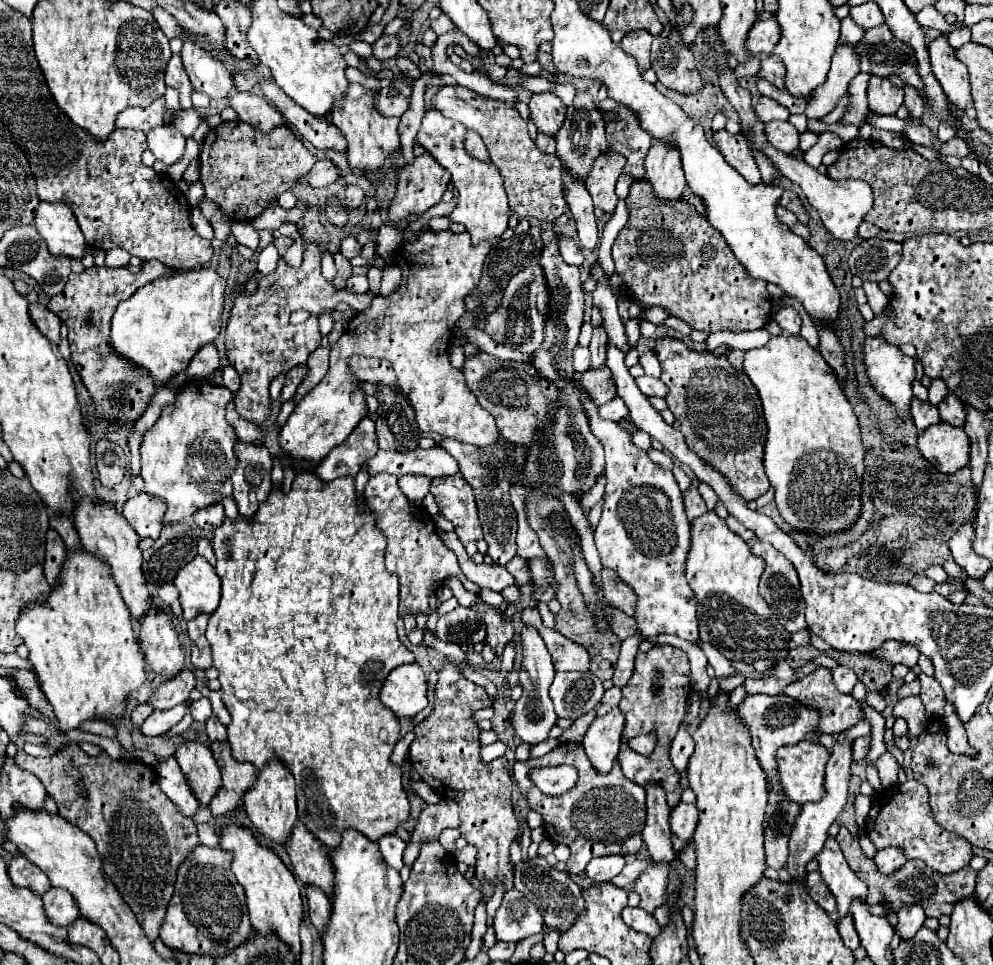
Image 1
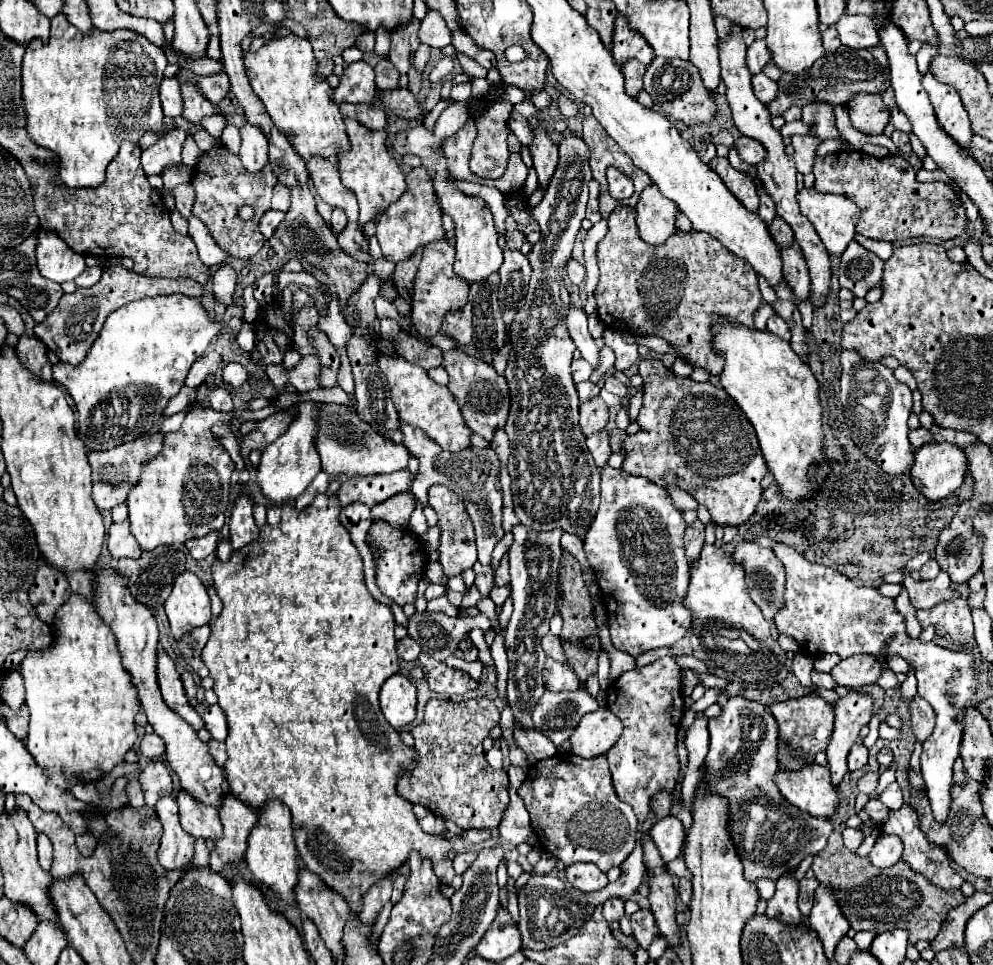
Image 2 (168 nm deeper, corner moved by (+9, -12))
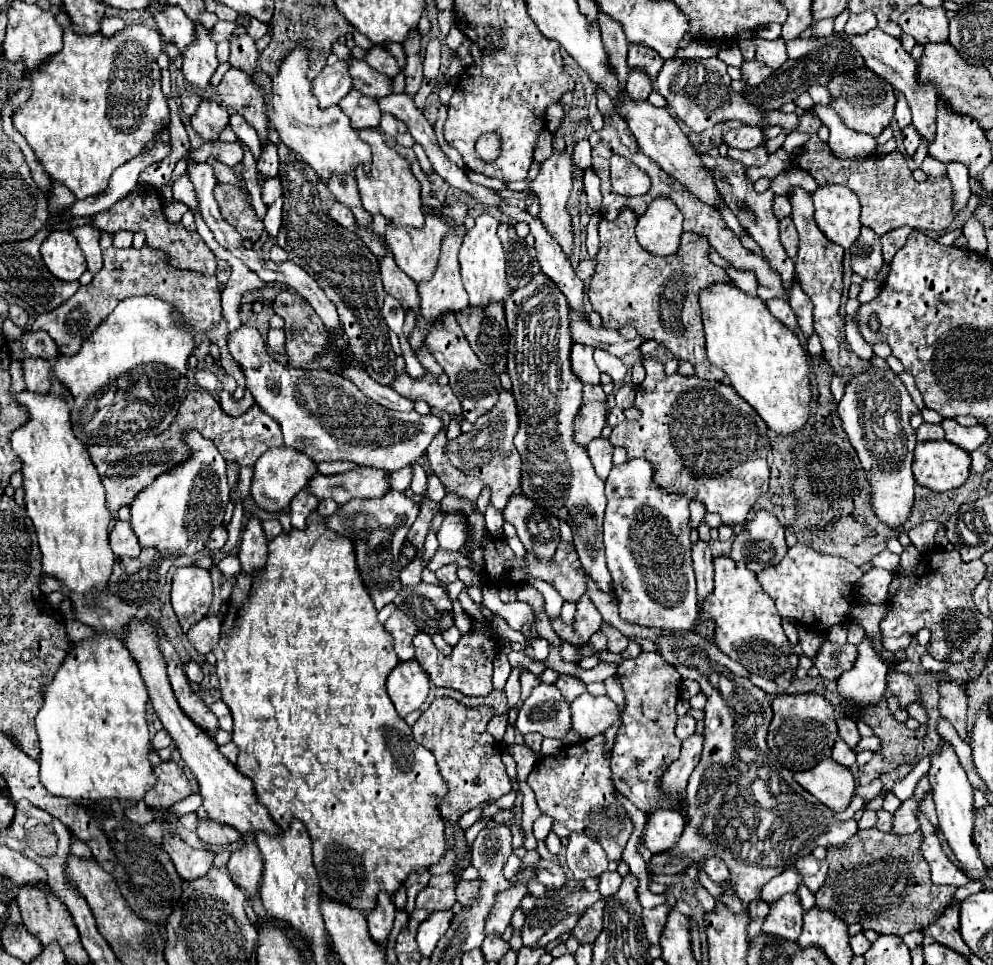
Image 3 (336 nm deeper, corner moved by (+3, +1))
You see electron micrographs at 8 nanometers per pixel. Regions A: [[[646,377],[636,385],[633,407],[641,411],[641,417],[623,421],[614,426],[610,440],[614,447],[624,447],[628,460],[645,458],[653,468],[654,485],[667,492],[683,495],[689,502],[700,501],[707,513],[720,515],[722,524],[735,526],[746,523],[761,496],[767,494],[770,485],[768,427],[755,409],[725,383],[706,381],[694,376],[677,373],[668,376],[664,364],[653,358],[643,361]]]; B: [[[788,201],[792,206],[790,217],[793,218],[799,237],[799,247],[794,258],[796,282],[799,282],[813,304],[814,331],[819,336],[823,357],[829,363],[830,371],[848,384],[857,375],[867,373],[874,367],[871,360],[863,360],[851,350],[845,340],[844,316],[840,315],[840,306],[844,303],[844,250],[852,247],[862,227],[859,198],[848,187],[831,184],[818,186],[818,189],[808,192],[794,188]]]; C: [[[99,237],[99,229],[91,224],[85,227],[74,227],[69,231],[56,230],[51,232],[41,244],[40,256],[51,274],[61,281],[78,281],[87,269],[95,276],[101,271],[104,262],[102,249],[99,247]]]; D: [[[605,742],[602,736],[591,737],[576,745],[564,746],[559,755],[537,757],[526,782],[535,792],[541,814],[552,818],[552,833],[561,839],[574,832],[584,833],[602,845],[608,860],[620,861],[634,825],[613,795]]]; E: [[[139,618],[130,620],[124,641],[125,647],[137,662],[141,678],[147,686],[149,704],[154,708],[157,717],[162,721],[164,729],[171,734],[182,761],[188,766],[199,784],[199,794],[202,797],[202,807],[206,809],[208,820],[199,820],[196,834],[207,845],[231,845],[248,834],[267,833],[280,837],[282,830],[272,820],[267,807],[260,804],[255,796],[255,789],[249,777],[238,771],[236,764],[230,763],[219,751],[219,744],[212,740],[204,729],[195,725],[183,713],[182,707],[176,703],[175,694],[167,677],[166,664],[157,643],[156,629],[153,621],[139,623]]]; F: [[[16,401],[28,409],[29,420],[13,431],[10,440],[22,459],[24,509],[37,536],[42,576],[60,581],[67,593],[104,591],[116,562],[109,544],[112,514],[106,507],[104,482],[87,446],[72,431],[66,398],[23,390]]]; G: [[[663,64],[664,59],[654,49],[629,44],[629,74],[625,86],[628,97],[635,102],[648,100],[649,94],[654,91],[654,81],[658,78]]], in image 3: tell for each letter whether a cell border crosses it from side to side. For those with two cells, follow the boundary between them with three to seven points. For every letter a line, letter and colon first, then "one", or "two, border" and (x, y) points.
A: one
B: two, border (811, 191), (813, 220), (816, 226), (829, 239), (844, 249)
C: two, border (70, 230), (80, 249), (88, 268)
D: one
E: two, border (208, 820), (229, 824), (242, 835)
F: one
G: two, border (629, 70), (640, 68), (653, 82)

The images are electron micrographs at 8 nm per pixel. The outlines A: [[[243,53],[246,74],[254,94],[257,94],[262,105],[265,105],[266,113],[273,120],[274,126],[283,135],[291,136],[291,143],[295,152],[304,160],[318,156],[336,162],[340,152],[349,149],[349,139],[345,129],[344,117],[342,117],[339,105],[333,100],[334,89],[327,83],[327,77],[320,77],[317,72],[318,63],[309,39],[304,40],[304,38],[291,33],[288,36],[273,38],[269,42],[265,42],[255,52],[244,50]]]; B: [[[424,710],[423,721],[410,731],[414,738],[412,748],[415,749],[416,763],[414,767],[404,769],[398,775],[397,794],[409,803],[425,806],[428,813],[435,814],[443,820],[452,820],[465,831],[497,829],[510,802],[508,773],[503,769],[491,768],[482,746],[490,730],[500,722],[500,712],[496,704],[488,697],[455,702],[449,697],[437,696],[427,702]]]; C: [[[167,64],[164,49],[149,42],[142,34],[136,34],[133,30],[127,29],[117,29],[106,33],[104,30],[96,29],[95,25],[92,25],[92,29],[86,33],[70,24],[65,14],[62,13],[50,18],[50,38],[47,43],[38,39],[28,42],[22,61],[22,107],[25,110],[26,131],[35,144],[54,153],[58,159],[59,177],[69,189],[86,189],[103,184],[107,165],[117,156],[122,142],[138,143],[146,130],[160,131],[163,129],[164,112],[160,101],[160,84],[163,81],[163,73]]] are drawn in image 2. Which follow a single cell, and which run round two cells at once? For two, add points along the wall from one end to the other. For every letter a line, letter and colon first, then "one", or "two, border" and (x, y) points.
A: one
B: one
C: one

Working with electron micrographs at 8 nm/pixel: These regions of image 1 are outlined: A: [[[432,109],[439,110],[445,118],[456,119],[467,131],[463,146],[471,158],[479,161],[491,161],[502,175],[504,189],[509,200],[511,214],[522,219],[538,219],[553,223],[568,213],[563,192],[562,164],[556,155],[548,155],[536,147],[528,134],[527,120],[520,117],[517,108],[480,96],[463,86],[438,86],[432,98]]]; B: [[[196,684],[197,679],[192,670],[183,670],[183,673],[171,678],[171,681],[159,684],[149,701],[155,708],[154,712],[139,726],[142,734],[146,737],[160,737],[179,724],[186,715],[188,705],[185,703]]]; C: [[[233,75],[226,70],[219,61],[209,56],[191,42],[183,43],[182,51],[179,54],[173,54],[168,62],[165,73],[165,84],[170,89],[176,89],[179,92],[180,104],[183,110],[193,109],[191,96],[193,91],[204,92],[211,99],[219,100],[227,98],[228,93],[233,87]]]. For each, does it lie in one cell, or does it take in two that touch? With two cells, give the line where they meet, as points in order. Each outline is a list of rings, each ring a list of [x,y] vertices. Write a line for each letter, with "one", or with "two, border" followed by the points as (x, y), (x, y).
A: two, border (467, 129), (473, 129), (477, 132), (483, 141), (490, 160)
B: two, border (184, 703), (177, 703), (168, 708), (155, 709)
C: two, border (180, 55), (181, 64), (185, 69), (193, 90)

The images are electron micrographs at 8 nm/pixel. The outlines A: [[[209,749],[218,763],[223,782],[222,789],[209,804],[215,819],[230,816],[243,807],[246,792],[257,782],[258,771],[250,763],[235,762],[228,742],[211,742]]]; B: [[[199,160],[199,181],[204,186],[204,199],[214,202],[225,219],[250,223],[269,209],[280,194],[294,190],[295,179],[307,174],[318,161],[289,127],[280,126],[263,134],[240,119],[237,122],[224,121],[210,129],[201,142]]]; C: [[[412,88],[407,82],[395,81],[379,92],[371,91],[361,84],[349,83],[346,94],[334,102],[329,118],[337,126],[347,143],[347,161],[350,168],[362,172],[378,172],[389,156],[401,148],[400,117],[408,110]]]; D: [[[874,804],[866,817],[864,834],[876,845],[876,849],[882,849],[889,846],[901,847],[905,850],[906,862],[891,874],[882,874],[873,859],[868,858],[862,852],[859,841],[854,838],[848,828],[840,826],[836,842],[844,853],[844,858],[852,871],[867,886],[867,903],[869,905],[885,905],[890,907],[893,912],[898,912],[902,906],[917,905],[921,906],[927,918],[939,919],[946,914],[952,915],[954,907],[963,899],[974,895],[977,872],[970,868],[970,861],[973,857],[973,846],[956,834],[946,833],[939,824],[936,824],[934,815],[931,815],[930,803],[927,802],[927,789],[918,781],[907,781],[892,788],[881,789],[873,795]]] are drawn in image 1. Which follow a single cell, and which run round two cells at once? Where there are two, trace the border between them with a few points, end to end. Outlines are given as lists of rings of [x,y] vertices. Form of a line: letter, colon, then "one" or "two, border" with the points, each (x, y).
A: one
B: one
C: two, border (376, 92), (373, 97), (373, 107), (384, 116), (399, 117)
D: two, border (907, 859), (917, 858), (942, 874), (952, 873), (968, 865)

